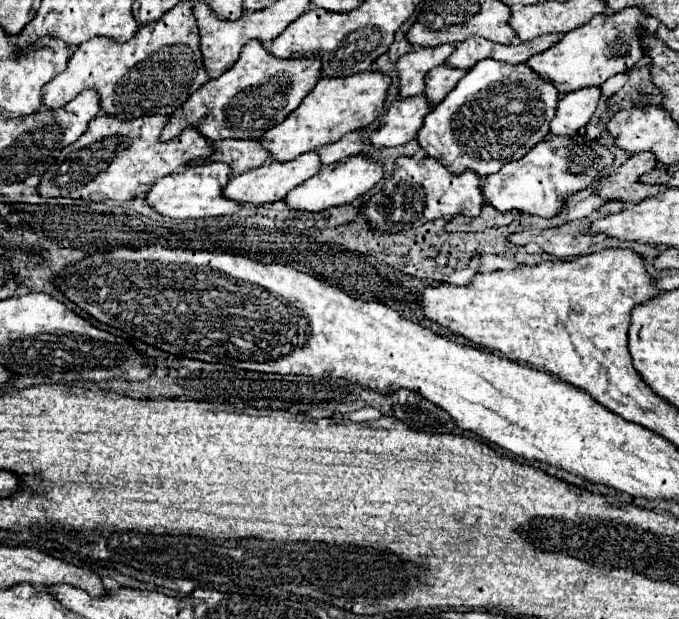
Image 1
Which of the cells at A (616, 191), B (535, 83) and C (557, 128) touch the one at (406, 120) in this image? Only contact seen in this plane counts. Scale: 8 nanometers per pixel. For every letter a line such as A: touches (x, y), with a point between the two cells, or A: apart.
A: apart
B: touches (422, 123)
C: apart

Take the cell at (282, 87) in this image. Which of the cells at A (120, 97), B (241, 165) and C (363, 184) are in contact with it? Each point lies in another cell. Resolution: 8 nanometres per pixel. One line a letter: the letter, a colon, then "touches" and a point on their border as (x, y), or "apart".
A: touches (188, 98)
B: touches (235, 138)
C: apart

